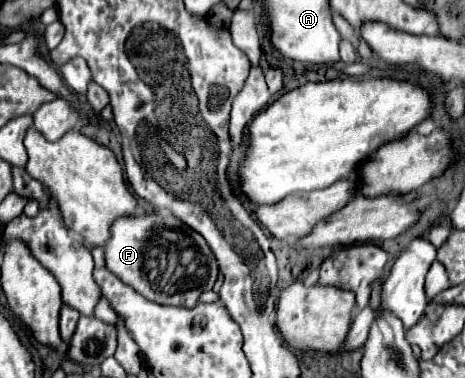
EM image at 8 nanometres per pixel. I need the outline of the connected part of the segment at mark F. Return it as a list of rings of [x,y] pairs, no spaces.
[[[139,214],[115,220],[111,240],[105,244],[105,266],[141,296],[157,304],[193,308],[199,296],[213,288],[217,262],[207,242],[173,214]]]

